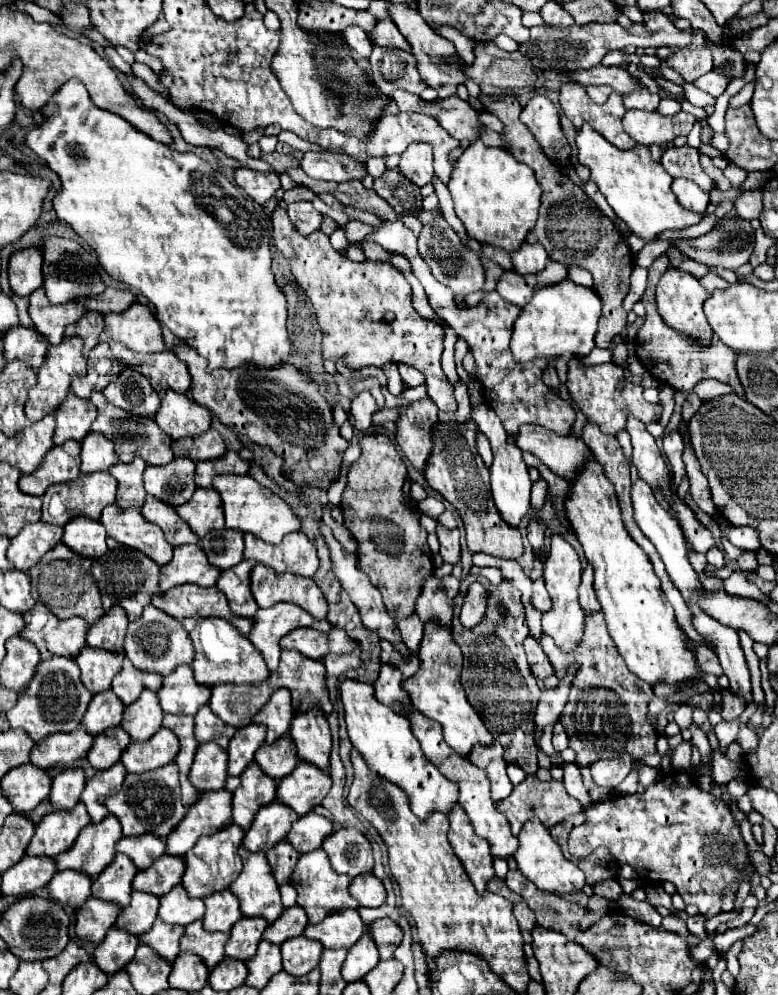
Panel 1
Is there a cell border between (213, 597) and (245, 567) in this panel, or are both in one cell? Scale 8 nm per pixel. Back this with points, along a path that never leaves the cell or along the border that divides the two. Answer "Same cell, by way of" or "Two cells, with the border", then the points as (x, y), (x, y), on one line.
Two cells, with the border (216, 586), (227, 597), (228, 605), (231, 607), (232, 613), (235, 613), (237, 616), (240, 617), (253, 617)

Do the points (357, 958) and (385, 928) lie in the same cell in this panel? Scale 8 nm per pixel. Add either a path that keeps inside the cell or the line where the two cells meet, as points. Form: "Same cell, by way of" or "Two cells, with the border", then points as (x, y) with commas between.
Two cells, with the border (367, 931), (368, 933), (371, 933), (372, 941), (375, 941), (376, 949), (378, 949), (380, 954), (380, 961)

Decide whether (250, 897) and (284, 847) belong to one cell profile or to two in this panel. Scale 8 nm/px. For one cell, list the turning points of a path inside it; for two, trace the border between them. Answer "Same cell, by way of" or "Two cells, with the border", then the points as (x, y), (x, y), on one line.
Two cells, with the border (267, 853), (267, 858), (269, 864), (271, 865), (273, 876), (275, 877), (277, 884), (280, 885)

